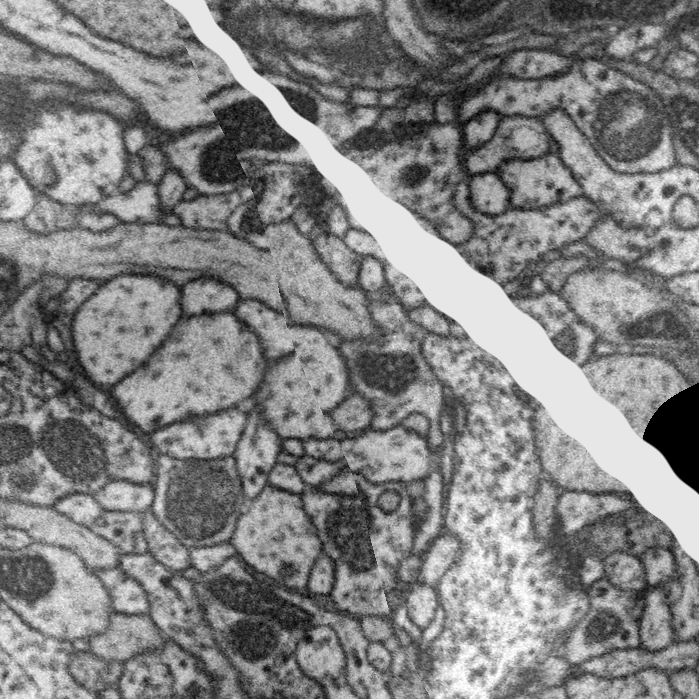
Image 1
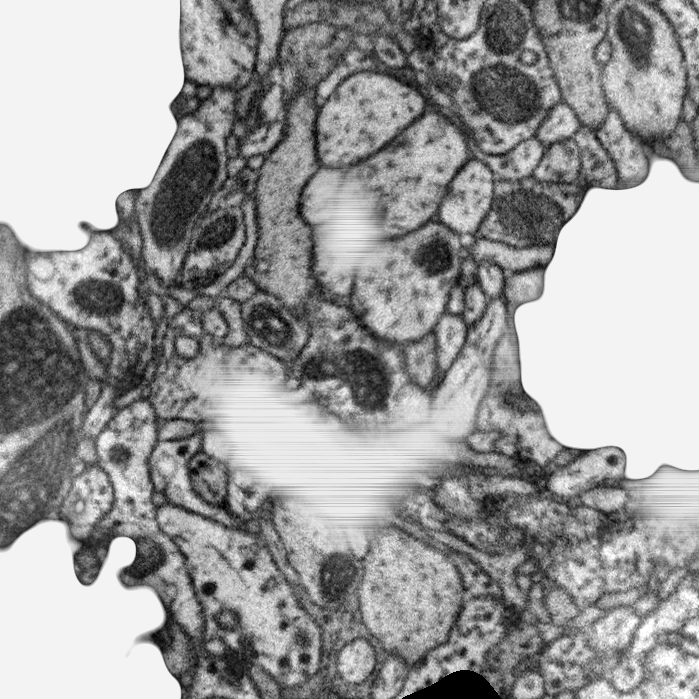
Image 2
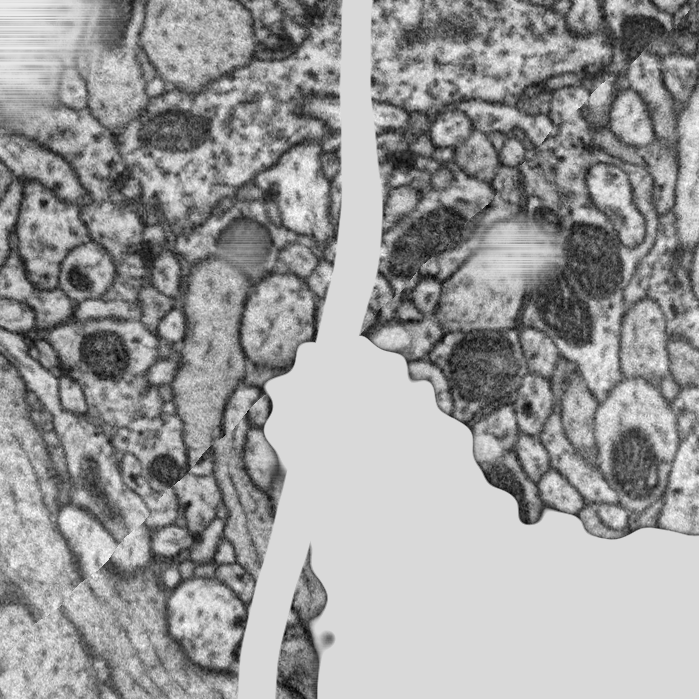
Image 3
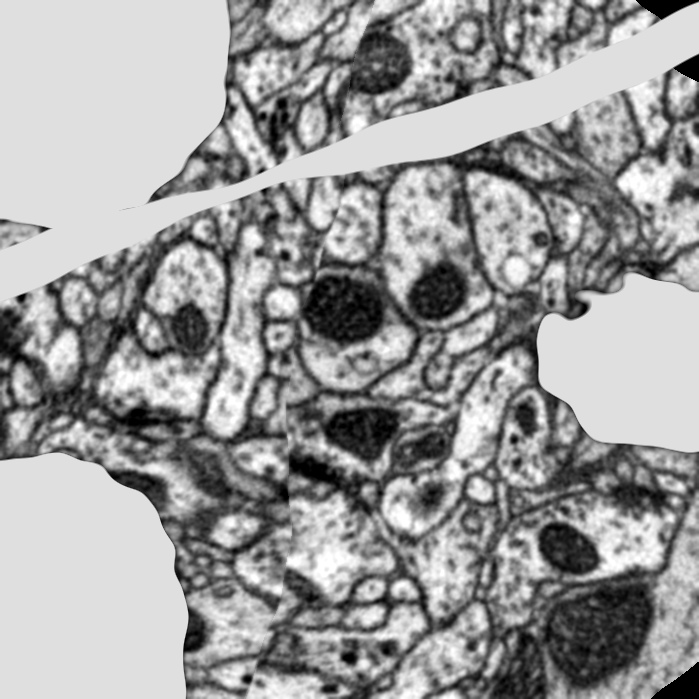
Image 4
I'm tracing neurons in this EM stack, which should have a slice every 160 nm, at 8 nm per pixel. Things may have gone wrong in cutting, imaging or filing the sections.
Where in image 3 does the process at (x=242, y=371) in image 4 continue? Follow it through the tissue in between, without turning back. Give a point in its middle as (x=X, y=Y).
(x=303, y=195)

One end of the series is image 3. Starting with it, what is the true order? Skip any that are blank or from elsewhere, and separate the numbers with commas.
3, 1, 2, 4

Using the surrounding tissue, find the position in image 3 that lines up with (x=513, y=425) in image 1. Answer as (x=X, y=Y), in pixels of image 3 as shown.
(x=229, y=126)

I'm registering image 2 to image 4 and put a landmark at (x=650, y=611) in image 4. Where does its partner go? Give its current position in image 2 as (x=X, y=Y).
(x=10, y=296)

